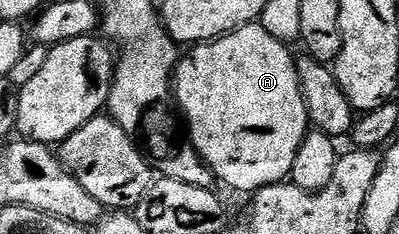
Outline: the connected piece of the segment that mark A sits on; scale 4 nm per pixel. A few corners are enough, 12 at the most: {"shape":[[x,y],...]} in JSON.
{"shape":[[259,24],[175,71],[220,185],[286,181],[311,129],[297,63]]}

